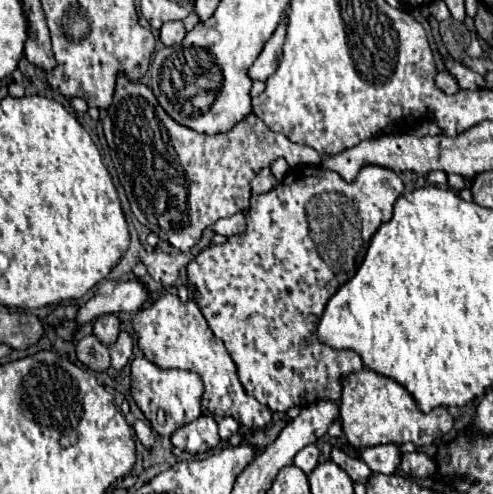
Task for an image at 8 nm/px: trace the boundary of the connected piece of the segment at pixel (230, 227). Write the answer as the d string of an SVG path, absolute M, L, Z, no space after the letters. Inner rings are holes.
M242 212L230 216L230 218L222 218L218 220L216 224L212 224L212 228L216 234L222 234L222 236L234 236L234 234L240 234L246 230L246 218Z

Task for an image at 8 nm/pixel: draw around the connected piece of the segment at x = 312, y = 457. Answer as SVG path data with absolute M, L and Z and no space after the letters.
M308 444L304 446L296 456L294 456L294 464L304 472L304 474L310 474L314 470L314 466L318 464L318 448L314 444Z

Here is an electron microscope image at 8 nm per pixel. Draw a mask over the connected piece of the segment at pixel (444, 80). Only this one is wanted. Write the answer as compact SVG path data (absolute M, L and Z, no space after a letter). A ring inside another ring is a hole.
M438 72L438 74L436 74L436 86L438 86L440 90L444 90L446 94L454 94L454 92L460 90L460 86L456 84L456 80L454 80L448 72Z

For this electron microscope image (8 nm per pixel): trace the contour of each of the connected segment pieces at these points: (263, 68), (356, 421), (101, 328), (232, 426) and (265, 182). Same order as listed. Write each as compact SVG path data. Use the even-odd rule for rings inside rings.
M284 14L282 16L282 22L280 22L280 26L276 28L276 32L272 34L272 38L266 42L266 46L264 46L264 50L260 52L260 56L256 58L256 62L252 64L252 68L250 68L250 78L252 80L268 80L274 72L276 72L276 68L280 66L280 56L282 56L282 44L284 44L284 36L286 36L286 20L288 16Z
M368 368L344 376L342 396L338 406L340 406L342 432L346 434L348 444L354 446L356 450L378 444L400 446L404 442L412 442L416 446L430 446L432 440L448 434L454 424L446 408L434 408L428 414L420 412L412 396L398 382Z
M106 314L106 316L100 316L94 320L94 336L110 346L116 342L118 338L118 332L120 332L120 320L114 316L114 314Z
M222 418L218 422L218 428L220 428L220 436L222 440L228 440L232 434L238 432L238 422L234 418Z
M262 168L262 170L256 174L256 178L252 180L252 192L254 192L254 194L262 194L262 192L272 190L276 184L278 184L278 180L272 176L270 168Z

